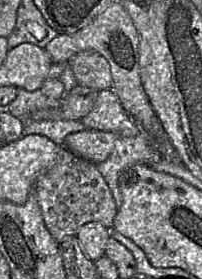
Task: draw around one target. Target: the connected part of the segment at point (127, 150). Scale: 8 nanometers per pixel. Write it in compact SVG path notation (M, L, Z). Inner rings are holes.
M146 133L135 137L118 137L109 157L96 164L112 193L117 209L122 203L118 185L120 172L134 164L144 164L152 168L151 164L161 160L163 160L161 154Z

